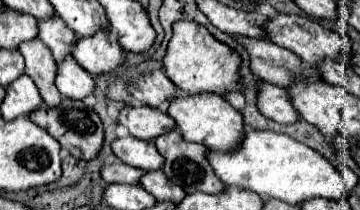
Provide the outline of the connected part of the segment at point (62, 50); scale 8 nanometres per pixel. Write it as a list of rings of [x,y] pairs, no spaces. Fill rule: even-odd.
[[[50,16],[38,20],[38,38],[52,50],[56,62],[60,62],[66,54],[70,54],[70,46],[76,42],[76,34],[66,26],[60,16]]]

